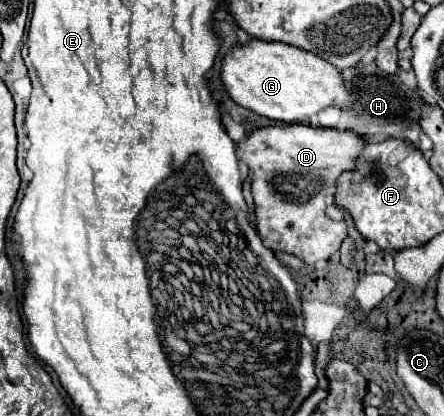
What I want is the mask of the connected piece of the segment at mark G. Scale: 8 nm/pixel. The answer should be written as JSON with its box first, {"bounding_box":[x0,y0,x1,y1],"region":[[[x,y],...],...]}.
{"bounding_box":[222,40,354,124],"region":[[[252,40],[246,46],[240,46],[240,44],[234,46],[222,60],[222,82],[224,82],[230,98],[236,104],[240,104],[260,116],[266,116],[274,122],[280,120],[284,124],[304,124],[324,108],[334,106],[334,108],[342,110],[342,108],[350,108],[354,104],[354,92],[352,92],[352,88],[346,86],[338,68],[330,66],[330,62],[310,54],[308,50],[302,50],[302,48],[296,48],[290,44],[280,44],[280,42]]]}

